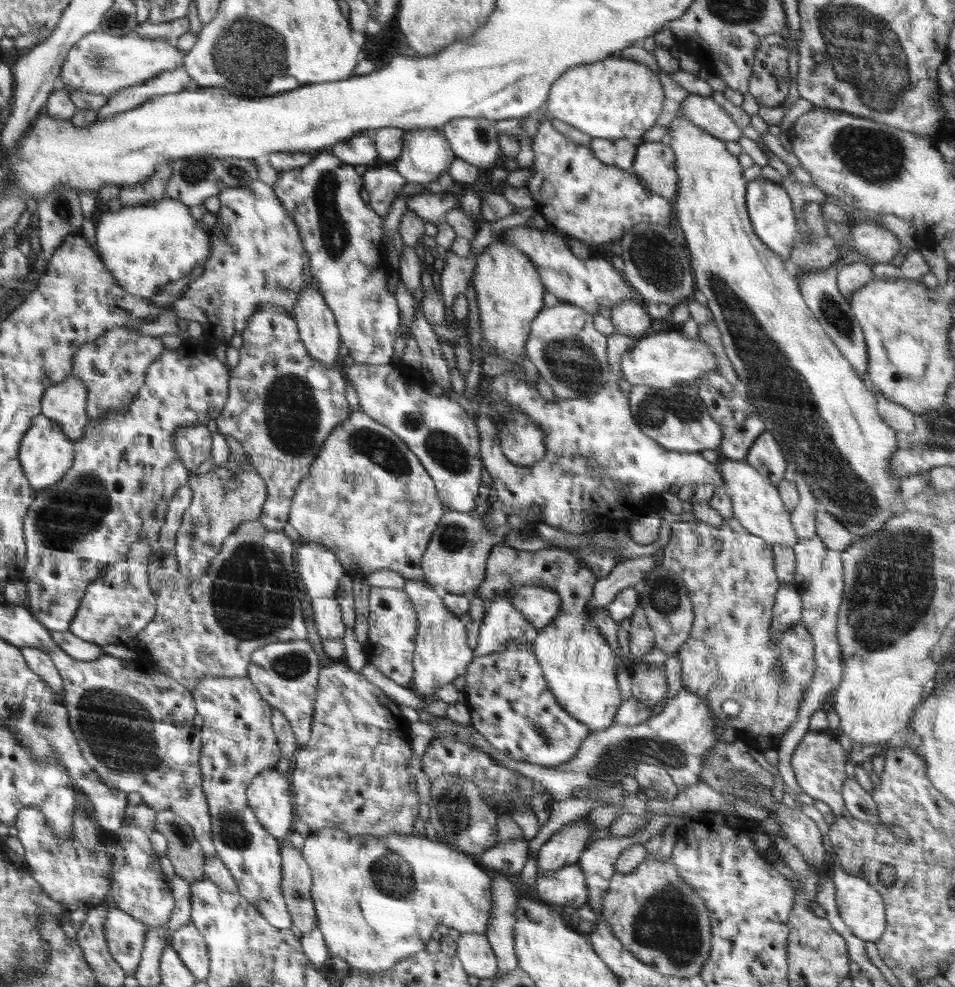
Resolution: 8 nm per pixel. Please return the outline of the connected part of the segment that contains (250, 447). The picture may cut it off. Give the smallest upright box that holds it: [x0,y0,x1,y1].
[216,306,352,531]

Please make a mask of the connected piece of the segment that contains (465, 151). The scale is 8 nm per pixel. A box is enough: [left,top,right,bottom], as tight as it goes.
[442,117,503,169]

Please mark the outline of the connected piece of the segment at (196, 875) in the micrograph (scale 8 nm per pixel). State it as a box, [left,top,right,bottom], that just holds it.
[155,810,205,884]

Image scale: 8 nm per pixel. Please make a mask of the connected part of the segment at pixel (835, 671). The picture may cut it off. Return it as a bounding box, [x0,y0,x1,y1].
[777,536,844,794]

